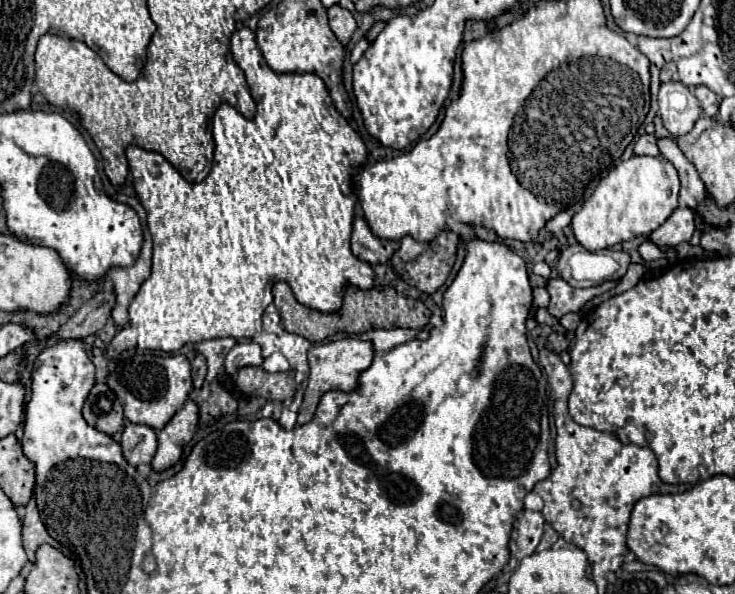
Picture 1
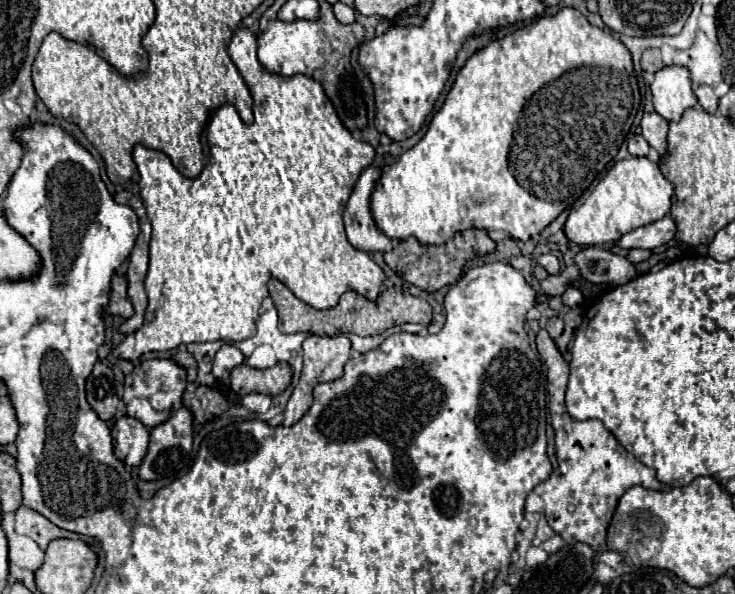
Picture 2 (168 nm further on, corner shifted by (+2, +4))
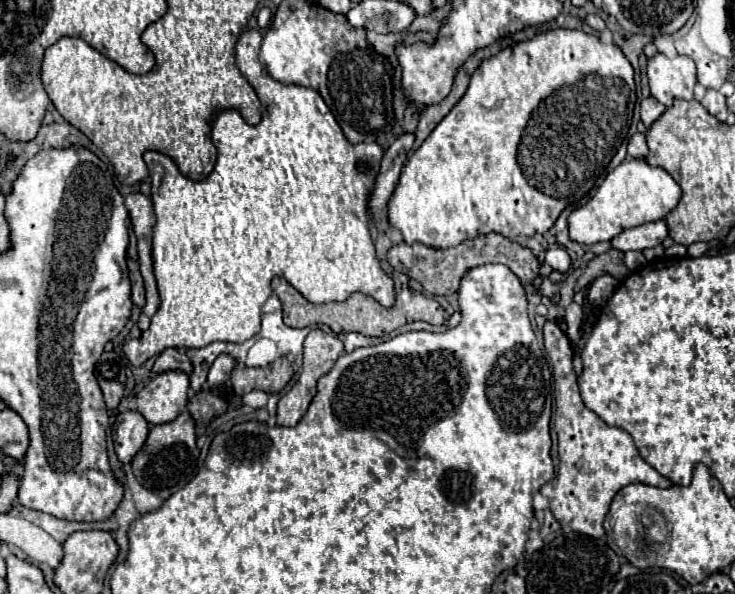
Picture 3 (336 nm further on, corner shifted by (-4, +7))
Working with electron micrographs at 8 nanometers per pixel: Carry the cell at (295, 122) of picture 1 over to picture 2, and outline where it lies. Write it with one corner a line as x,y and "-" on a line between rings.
242,27
234,33
230,45
228,45
228,53
230,59
234,61
234,65
238,67
240,75
244,77
252,99
254,99
254,123
246,125
242,123
238,111
232,105
222,105
210,119
208,123
208,145
210,145
210,161
204,167
204,171
200,173
200,177
196,179
188,179
180,173
174,171
174,165
170,163
170,159
156,149
148,149
142,145
134,147
134,163
138,167
140,173
140,197
144,201
146,214
150,223
152,223
152,241
150,241
150,269
148,269
148,285
146,285
146,295
148,295
148,307
144,313
144,325
134,333
126,335
124,341
114,350
114,355
128,361
136,361
143,354
151,351
170,351
178,345
188,345
188,343
196,343
196,341
242,341
248,339
256,333
256,319
258,319
258,309
262,305
262,301
268,297
268,289
266,283
270,277
282,281
300,301
308,303
314,309
332,309
336,307
338,299
342,293
346,291
356,291
368,299
376,299
380,293
380,285
384,279
384,271
372,261
372,257
364,251
354,249
344,233
344,223
342,223
342,213
344,213
344,199
350,197
360,173
372,165
374,161
374,147
358,141
352,137
352,133
344,127
344,123
340,121
340,117
336,115
336,109
332,107
332,101
326,97
326,91
322,87
322,83
316,83
312,77
306,75
292,75
292,77
282,77
276,73
270,73
264,65
260,65
258,57
256,57
256,37
252,35
250,29

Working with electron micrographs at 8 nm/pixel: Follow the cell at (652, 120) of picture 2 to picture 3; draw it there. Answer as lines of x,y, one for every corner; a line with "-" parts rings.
652,96
644,98
642,104
640,104
640,116
642,116
642,122
644,122
646,126
650,126
664,110
666,110
666,106
664,106
662,102
654,100

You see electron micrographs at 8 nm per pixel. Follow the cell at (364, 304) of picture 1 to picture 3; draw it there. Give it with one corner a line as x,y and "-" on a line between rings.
274,278
272,288
274,288
276,296
282,302
284,320
290,328
306,328
310,324
326,324
336,334
340,334
340,332
360,332
364,336
374,338
374,336
380,336
380,334
388,334
388,332
400,328
400,326
404,326
406,322
412,322
412,320
424,320
424,322
430,322
430,324
436,324
436,326
440,326
444,322
444,308
436,300
424,296
422,292
414,292
410,288
402,288
396,294
396,304
392,308
384,308
374,298
370,298
366,294
358,294
358,292
352,294
344,302
312,304
294,286
290,286
284,278

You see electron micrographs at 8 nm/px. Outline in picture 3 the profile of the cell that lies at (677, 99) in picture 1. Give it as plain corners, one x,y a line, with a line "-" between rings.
658,52
656,56
648,58
648,82
652,96
664,106
670,106
674,98
692,100
696,66
688,56
666,58

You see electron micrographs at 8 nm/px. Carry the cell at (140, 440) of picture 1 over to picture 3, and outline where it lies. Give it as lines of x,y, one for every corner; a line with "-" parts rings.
134,410
122,412
116,422
116,440
114,440
118,460
122,464
130,464
136,452
146,442
146,436
148,436
148,422
144,420
144,416

